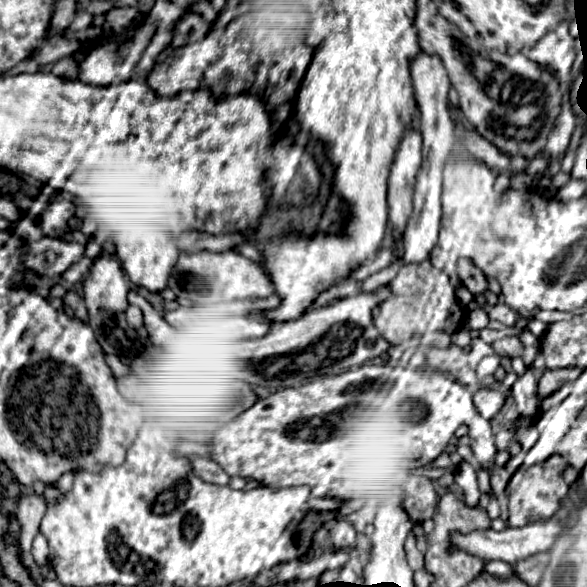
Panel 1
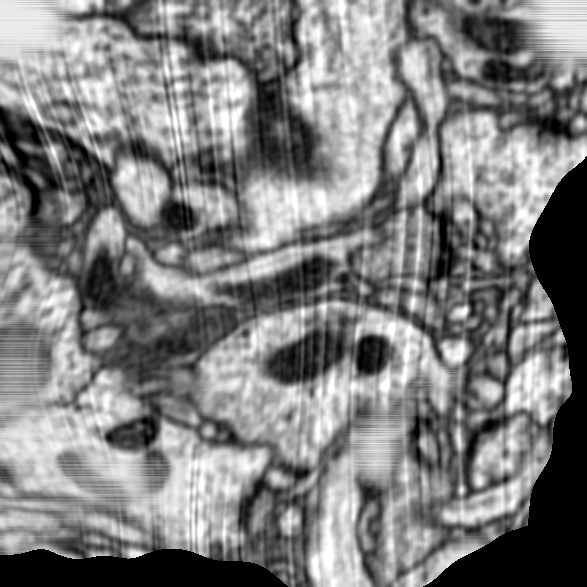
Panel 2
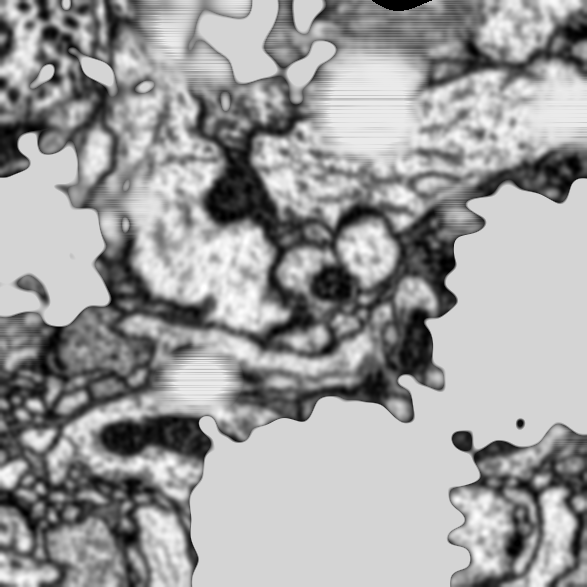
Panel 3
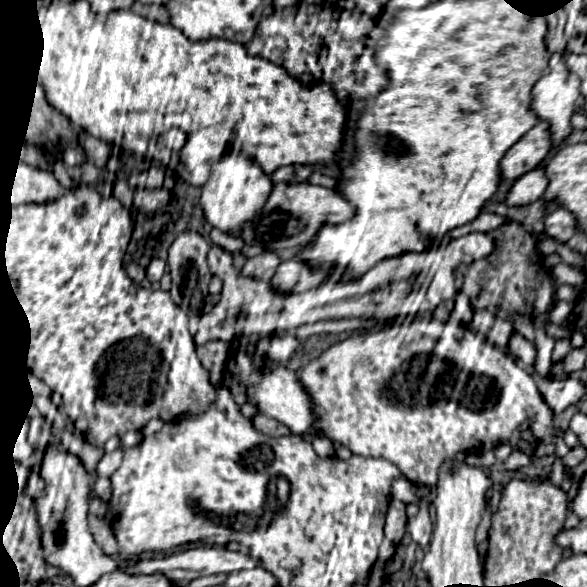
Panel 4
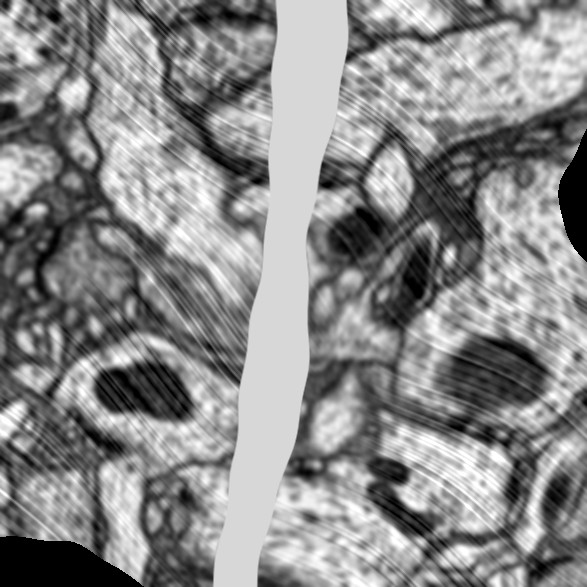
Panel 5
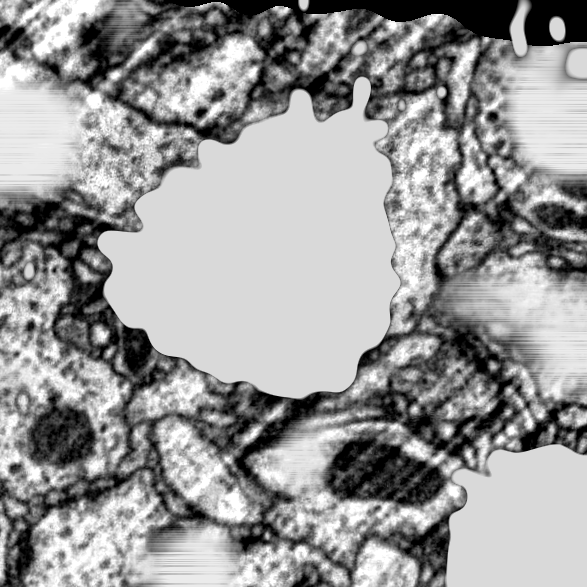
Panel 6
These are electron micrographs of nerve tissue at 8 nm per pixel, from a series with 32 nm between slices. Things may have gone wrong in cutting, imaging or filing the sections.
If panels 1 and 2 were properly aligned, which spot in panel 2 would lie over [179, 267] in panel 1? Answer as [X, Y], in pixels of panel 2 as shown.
[172, 203]

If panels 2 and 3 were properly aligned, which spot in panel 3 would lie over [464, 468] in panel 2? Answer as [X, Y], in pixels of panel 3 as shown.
[36, 533]

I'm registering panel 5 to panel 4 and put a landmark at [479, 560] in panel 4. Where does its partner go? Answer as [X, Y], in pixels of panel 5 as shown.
[101, 549]

